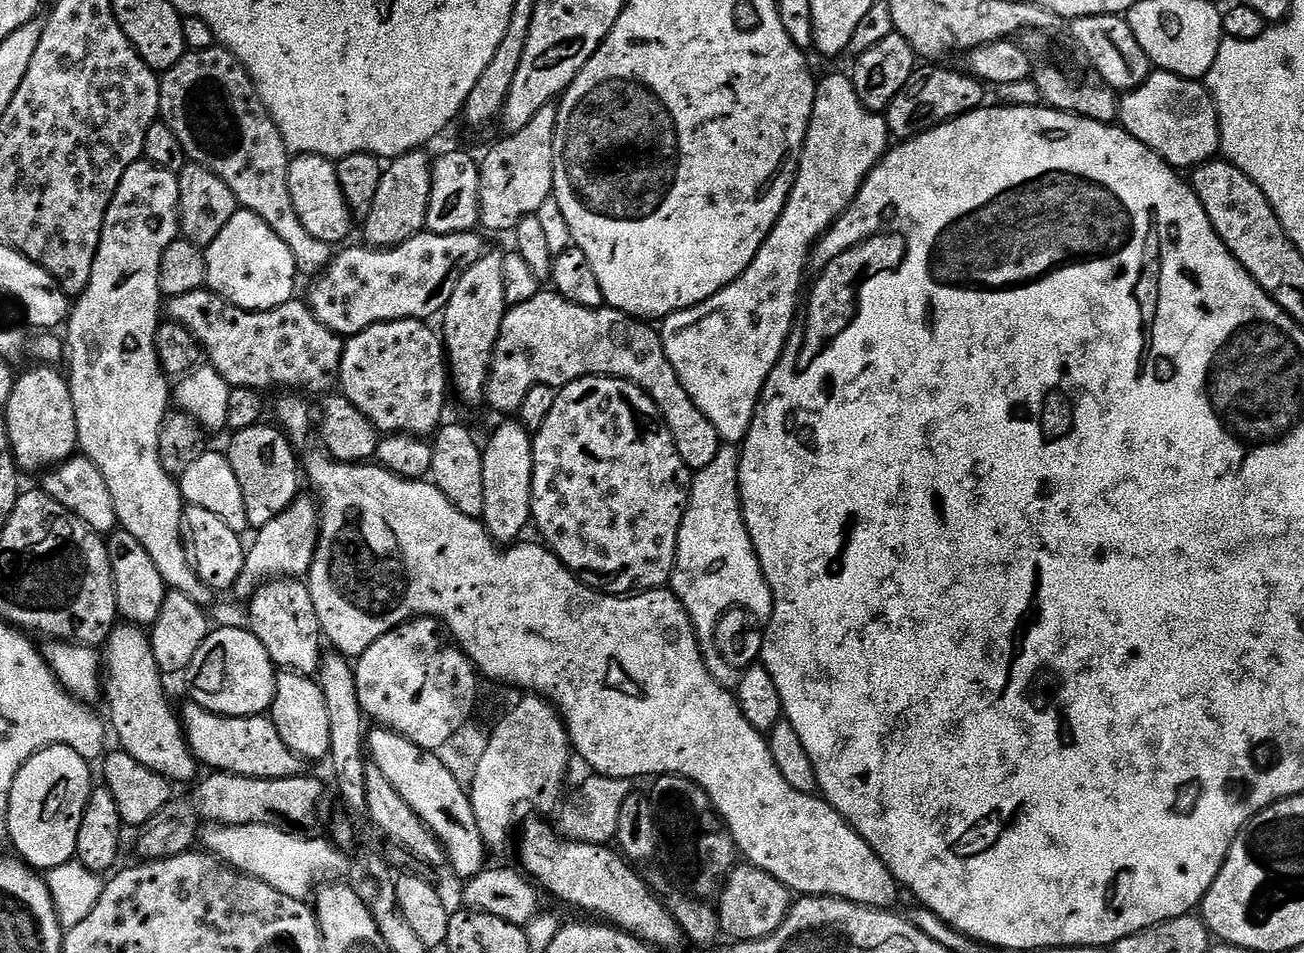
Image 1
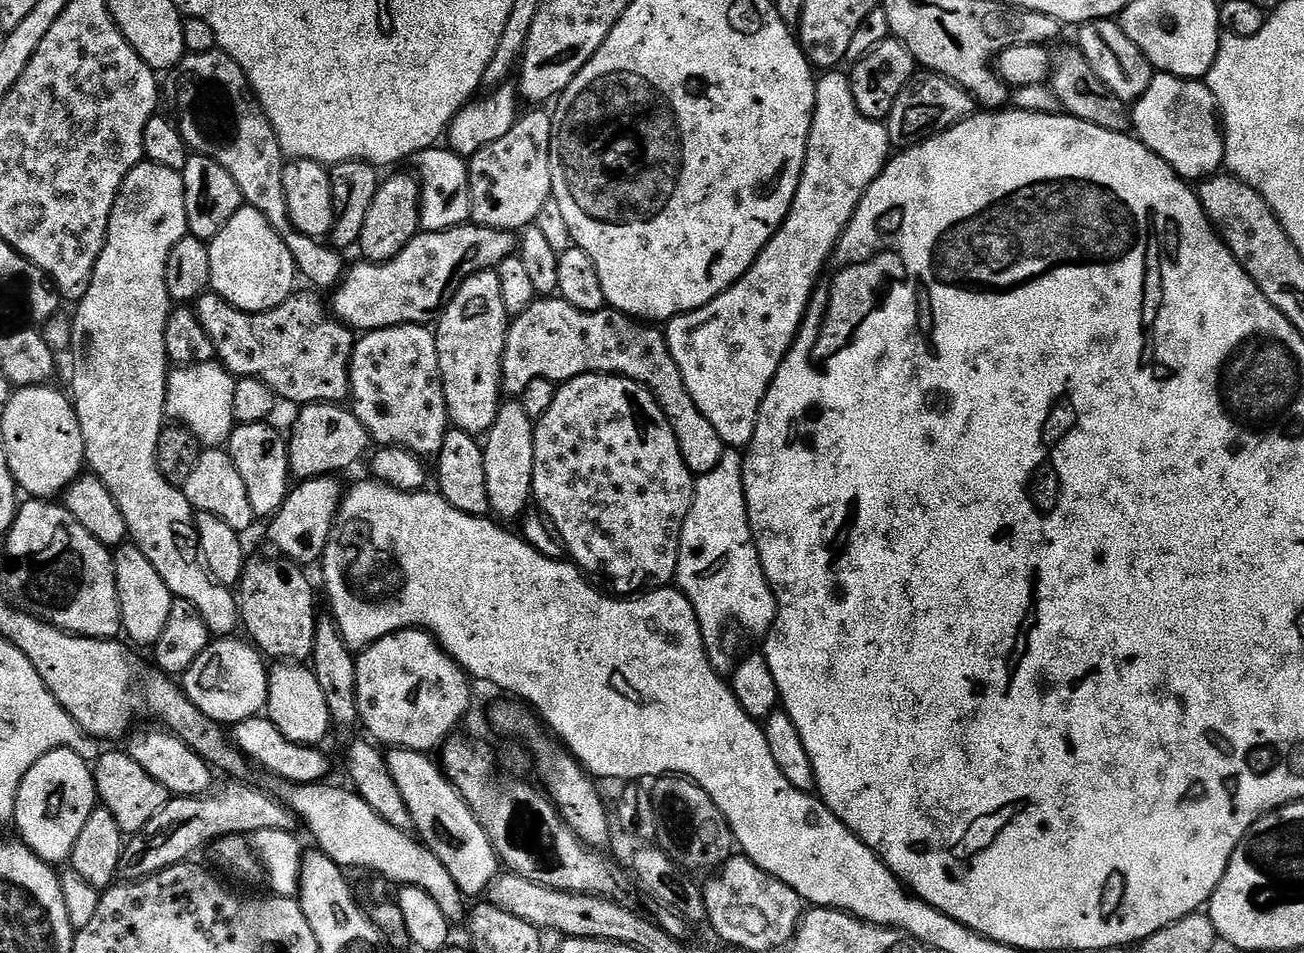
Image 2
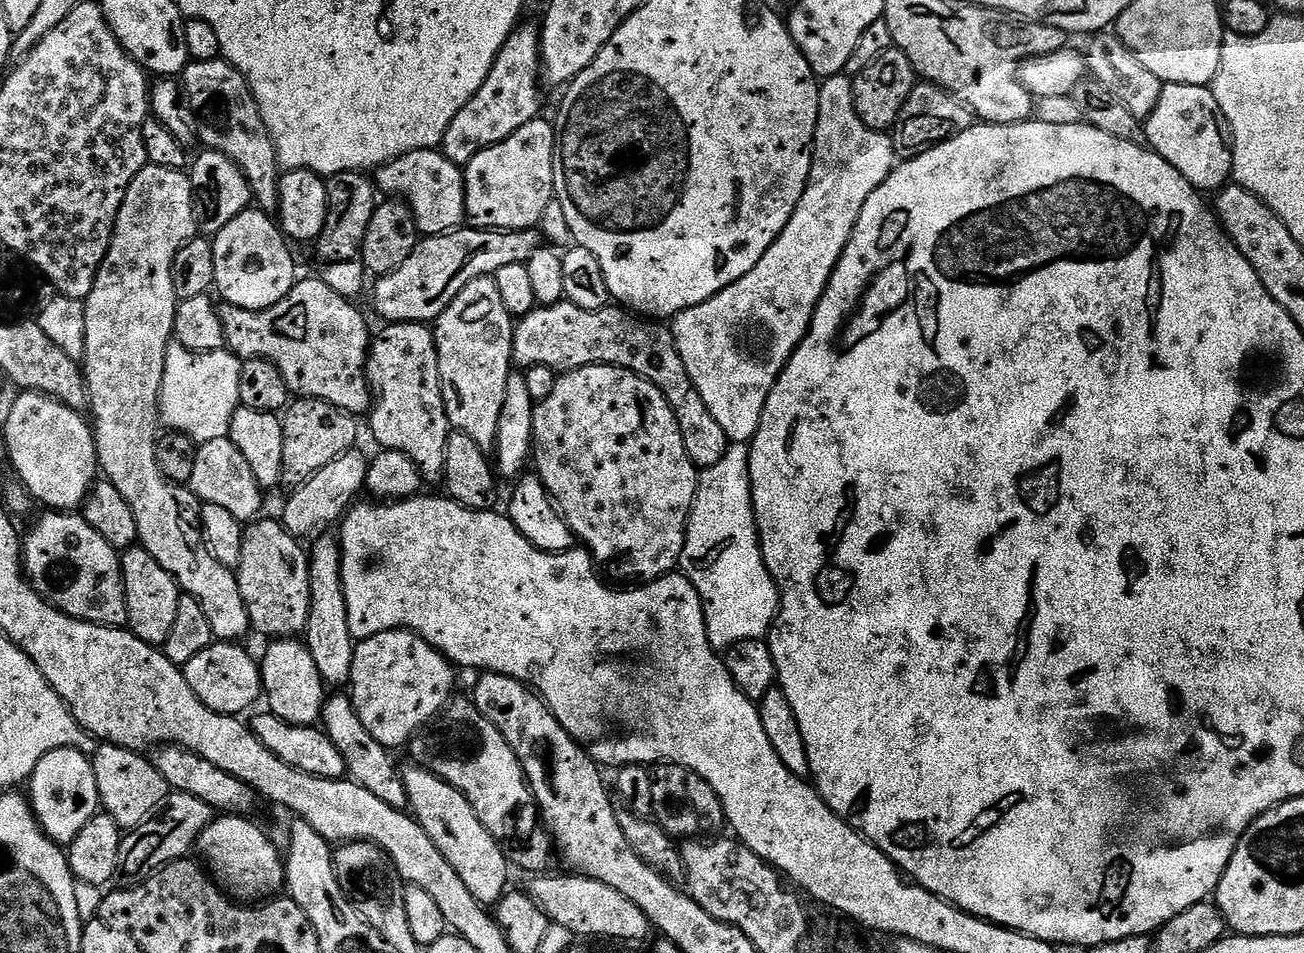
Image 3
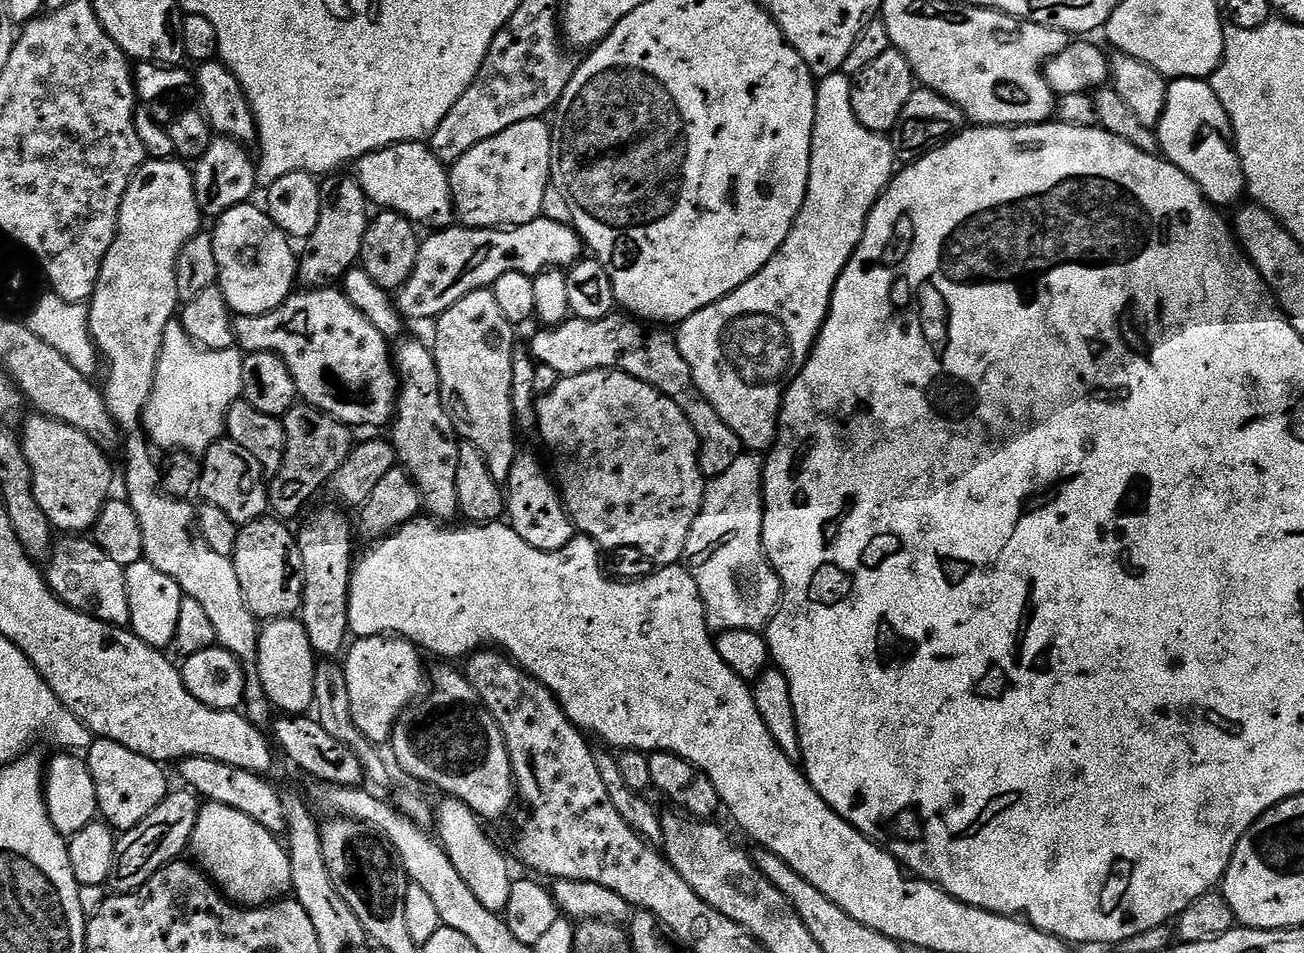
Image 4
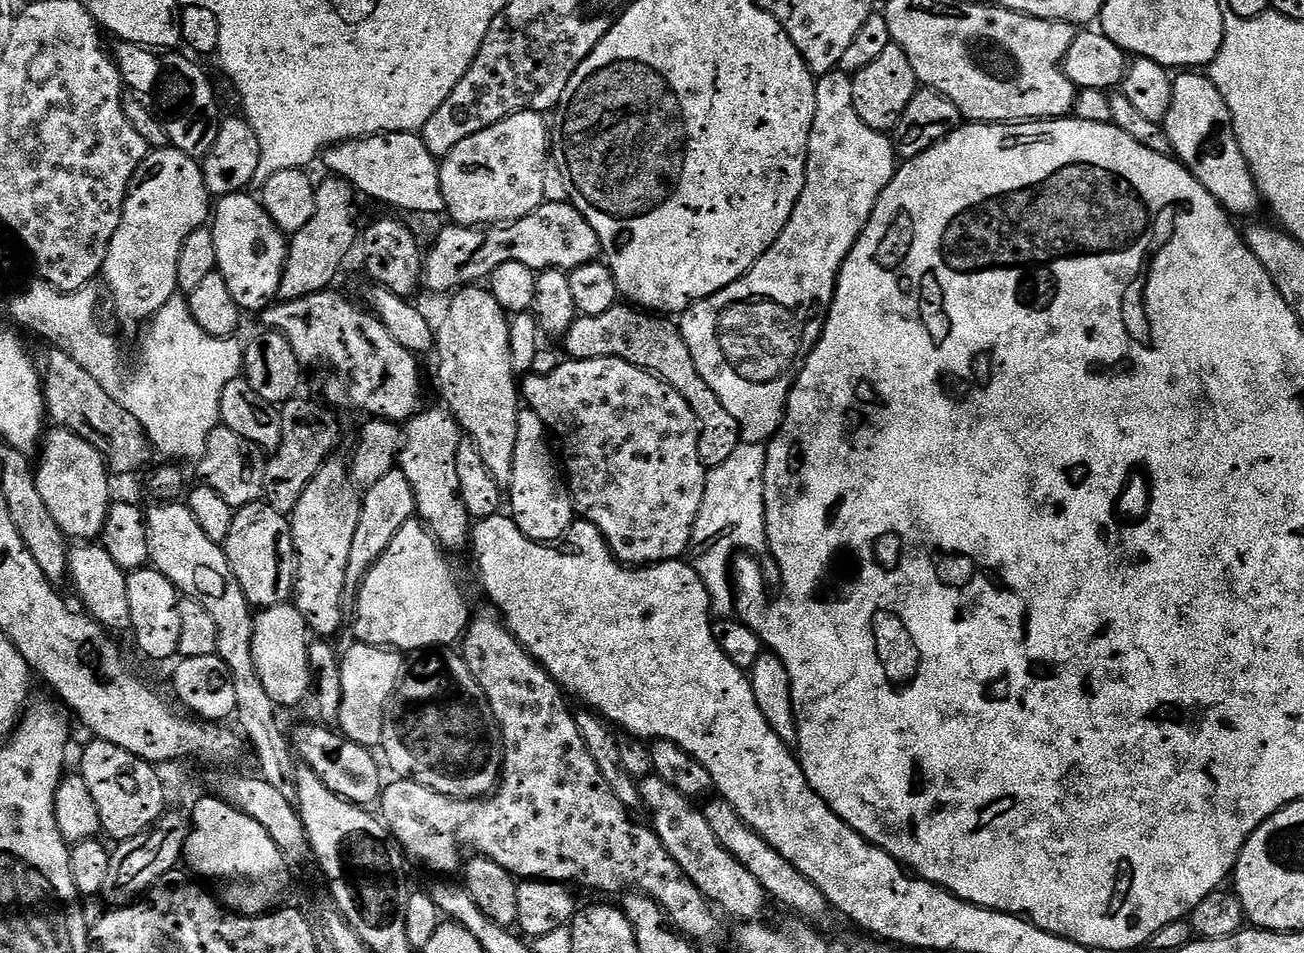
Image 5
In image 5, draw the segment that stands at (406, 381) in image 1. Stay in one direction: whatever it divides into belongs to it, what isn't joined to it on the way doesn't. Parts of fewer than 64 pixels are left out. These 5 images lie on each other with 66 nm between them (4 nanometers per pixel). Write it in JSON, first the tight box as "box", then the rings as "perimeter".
{"box":[398,407,470,553],"perimeter":[[[425,407],[407,421],[402,432],[398,468],[414,486],[416,516],[423,521],[437,544],[452,553],[462,551],[467,544],[469,547],[470,517],[462,502],[456,465],[462,429],[447,407],[439,407]]]}

